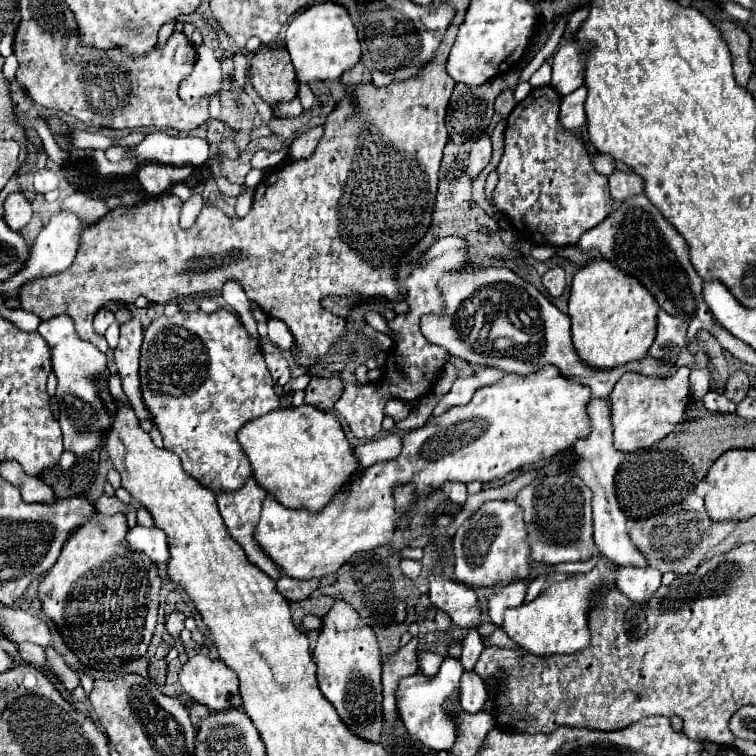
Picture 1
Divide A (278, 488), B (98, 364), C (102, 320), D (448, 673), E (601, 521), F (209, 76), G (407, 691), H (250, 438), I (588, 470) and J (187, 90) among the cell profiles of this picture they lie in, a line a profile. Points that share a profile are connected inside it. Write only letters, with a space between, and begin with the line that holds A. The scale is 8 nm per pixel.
A H
B
C
D G
E I
F J

